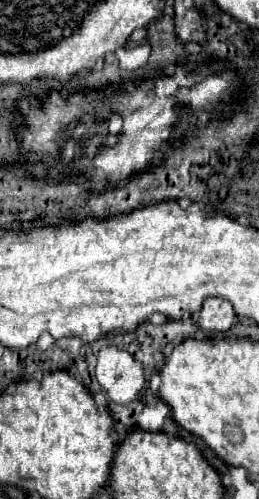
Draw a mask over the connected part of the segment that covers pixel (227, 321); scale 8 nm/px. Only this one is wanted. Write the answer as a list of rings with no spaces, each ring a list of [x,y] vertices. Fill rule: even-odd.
[[[206,298],[202,304],[202,310],[198,314],[198,326],[208,332],[228,332],[236,324],[236,314],[232,310],[232,304],[224,298]]]

